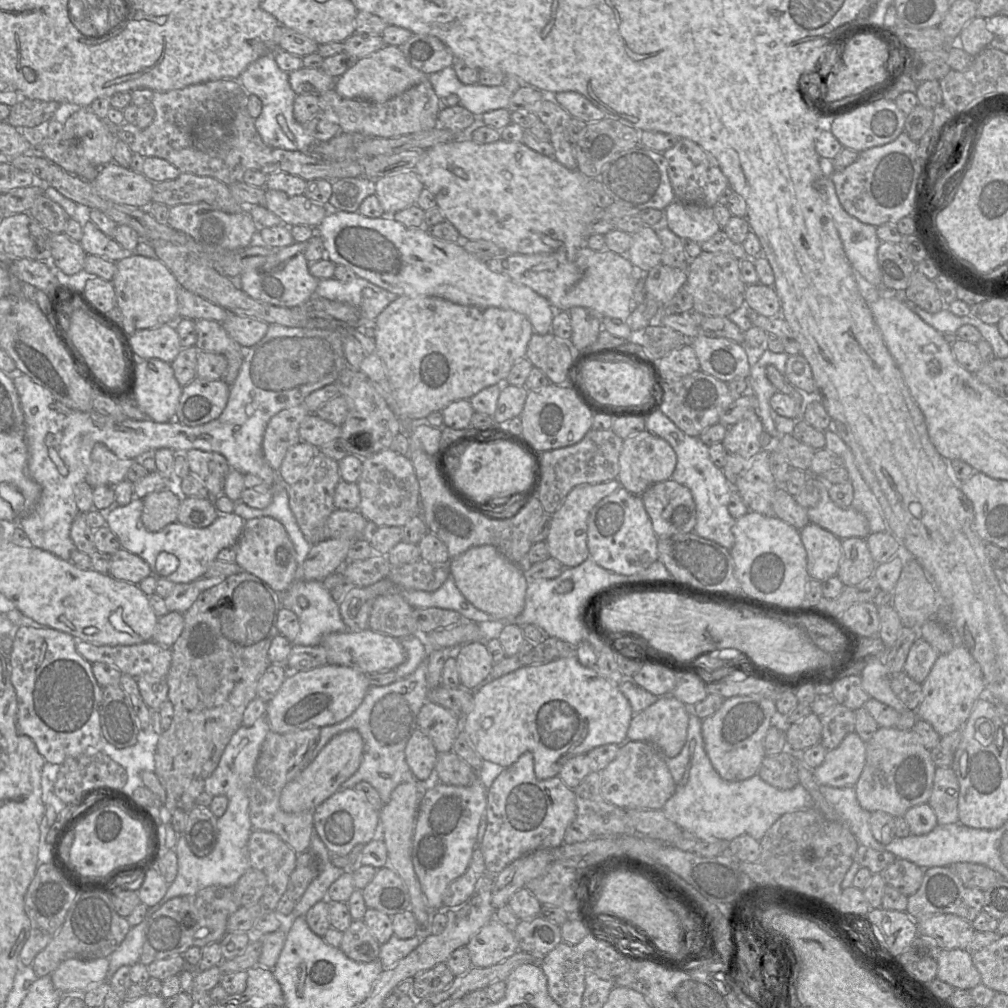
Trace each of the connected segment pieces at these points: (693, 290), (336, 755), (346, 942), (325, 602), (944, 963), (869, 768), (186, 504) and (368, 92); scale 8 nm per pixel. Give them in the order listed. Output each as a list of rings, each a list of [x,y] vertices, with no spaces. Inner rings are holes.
[[[701,252],[691,259],[684,288],[693,296],[693,310],[706,316],[728,317],[745,303],[745,289],[738,260],[730,254]]]
[[[350,729],[334,736],[296,777],[281,791],[280,806],[287,813],[313,811],[323,801],[341,788],[343,782],[359,768],[364,752],[361,734]]]
[[[353,920],[343,932],[341,951],[351,960],[369,963],[379,959],[381,944],[362,920]]]
[[[295,580],[291,586],[282,593],[282,607],[293,611],[300,623],[300,632],[294,644],[300,645],[318,645],[324,636],[333,632],[349,631],[344,623],[337,602],[330,591],[326,589],[322,581],[317,580]],[[304,596],[308,600],[308,606],[302,608],[298,603],[298,597]]]
[[[942,949],[938,956],[937,978],[955,989],[971,990],[981,983],[972,952],[962,949]]]
[[[879,727],[866,742],[866,762],[855,784],[860,806],[869,812],[884,811],[899,818],[909,808],[928,803],[936,770],[930,751],[912,730]]]
[[[183,497],[177,521],[193,528],[205,528],[211,525],[219,515],[214,499]]]
[[[385,45],[380,50],[359,59],[339,76],[335,81],[334,89],[343,98],[383,103],[427,78],[427,74],[407,62],[400,47]]]

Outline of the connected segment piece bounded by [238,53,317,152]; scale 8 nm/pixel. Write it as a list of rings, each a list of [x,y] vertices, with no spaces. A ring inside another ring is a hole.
[[[274,53],[264,55],[252,62],[238,77],[238,82],[247,91],[259,97],[262,102],[260,115],[254,119],[254,126],[263,142],[274,148],[289,151],[310,152],[317,143],[293,116],[296,93],[289,84],[288,73],[281,70],[274,59]]]

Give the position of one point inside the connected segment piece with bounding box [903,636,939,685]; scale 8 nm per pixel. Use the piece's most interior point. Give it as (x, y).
(921, 657)

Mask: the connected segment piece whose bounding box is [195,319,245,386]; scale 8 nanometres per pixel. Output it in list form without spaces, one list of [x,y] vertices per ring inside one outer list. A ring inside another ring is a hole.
[[[200,319],[195,321],[195,329],[199,351],[218,353],[227,359],[228,365],[222,379],[231,386],[238,376],[245,349],[227,334],[222,323]]]

